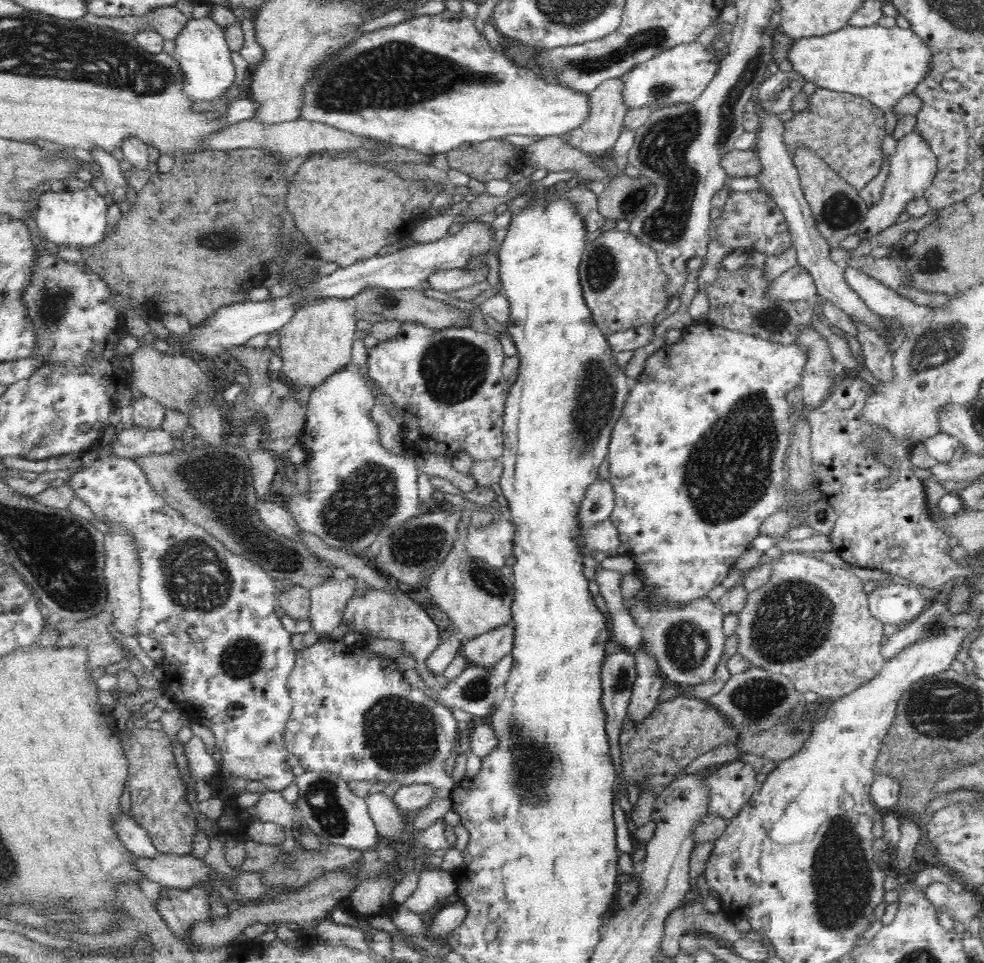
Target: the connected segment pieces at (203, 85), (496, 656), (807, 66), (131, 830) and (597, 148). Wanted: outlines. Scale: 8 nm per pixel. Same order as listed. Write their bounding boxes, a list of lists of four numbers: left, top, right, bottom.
[[173,18,235,101],[461,624,513,670],[787,25,934,134],[117,812,160,858],[564,77,629,154]]

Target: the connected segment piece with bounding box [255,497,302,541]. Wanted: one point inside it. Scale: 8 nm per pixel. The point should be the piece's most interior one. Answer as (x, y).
(276, 517)

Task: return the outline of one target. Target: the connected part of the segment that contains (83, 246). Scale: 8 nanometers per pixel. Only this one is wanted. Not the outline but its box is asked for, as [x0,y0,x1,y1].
[35,186,108,251]

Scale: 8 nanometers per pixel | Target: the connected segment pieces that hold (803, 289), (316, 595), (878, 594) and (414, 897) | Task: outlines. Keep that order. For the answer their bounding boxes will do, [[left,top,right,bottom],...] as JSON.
[[769,263,817,301],[308,575,359,640],[867,583,934,628],[400,870,457,914]]

